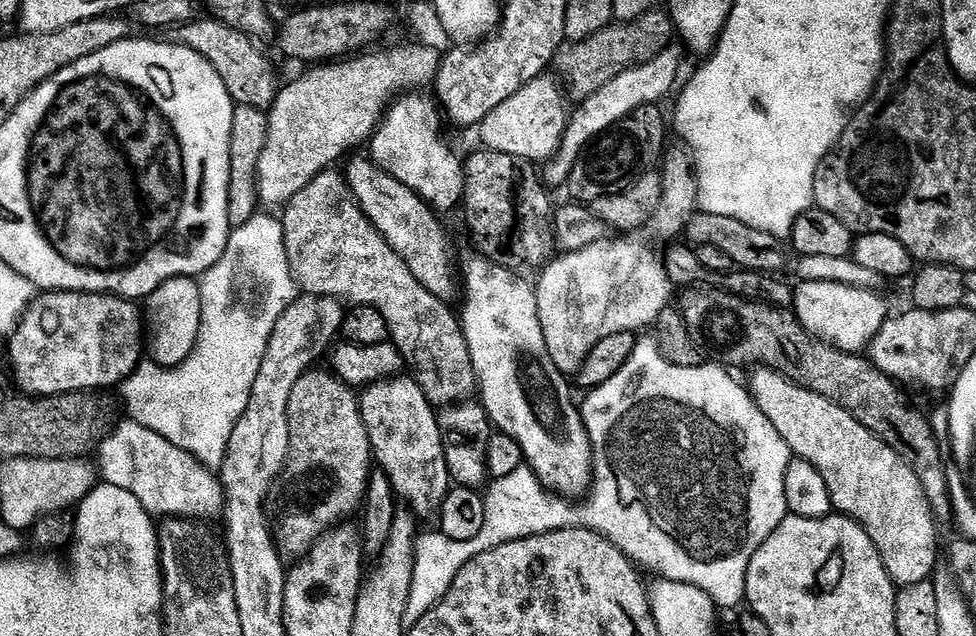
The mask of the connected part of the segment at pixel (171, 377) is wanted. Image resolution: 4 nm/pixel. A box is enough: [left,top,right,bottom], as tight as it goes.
[122,212,298,470]

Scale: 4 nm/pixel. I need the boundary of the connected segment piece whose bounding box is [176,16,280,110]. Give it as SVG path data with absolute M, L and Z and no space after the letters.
M206 16L204 19L203 17L197 18L191 23L183 25L177 34L176 38L179 43L192 48L196 53L201 53L214 65L226 84L227 92L237 105L252 105L263 110L271 109L280 89L280 81L278 82L267 56L250 36L234 30L233 27L212 16Z

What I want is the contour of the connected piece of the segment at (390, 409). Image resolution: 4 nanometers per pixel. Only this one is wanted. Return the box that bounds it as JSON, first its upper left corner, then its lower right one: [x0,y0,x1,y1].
[362,379,454,521]

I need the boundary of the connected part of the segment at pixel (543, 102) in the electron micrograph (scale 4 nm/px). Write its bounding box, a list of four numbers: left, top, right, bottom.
[478,75,570,162]

